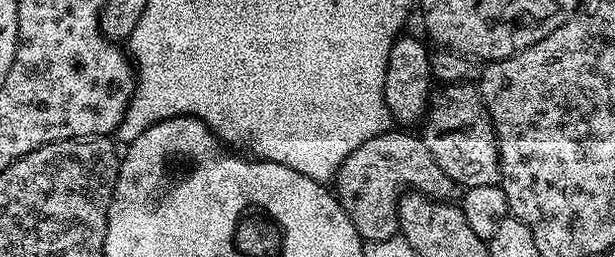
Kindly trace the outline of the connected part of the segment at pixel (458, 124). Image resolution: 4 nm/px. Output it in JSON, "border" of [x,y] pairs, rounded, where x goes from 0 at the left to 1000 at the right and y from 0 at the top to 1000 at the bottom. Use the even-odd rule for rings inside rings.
{"border":[[[737,319],[704,346],[686,463],[686,533],[699,607],[719,638],[719,669],[743,728],[805,724],[813,704],[813,595],[807,502],[787,412],[779,346],[761,319]]]}

